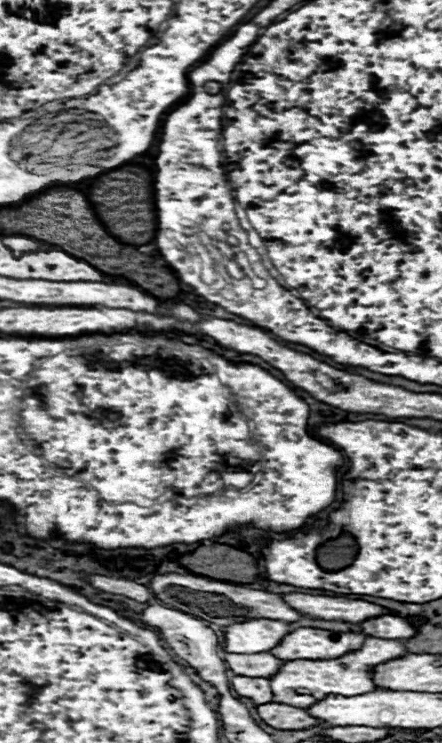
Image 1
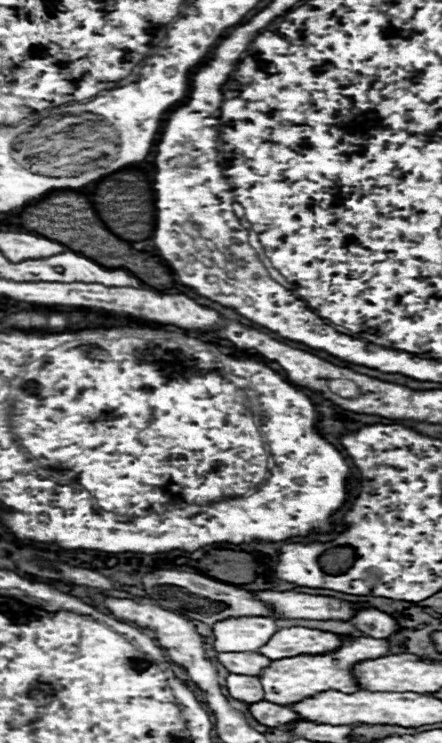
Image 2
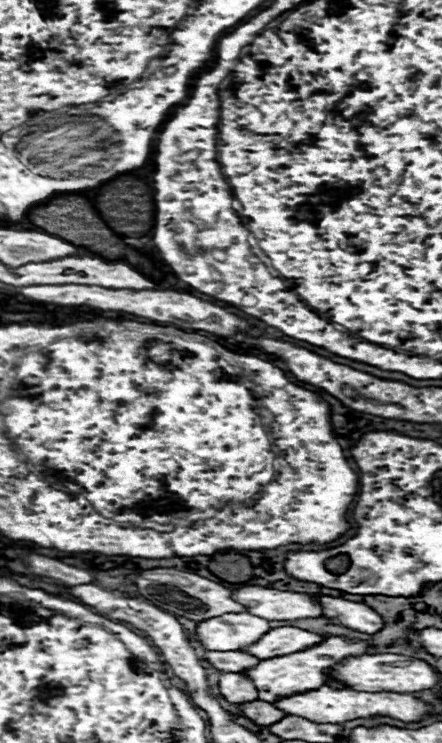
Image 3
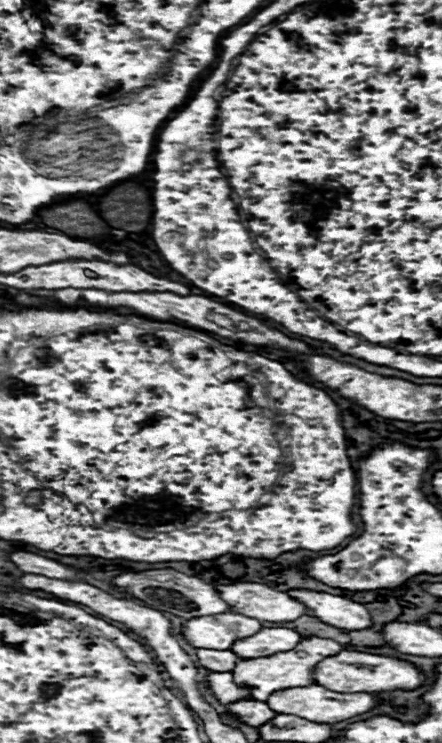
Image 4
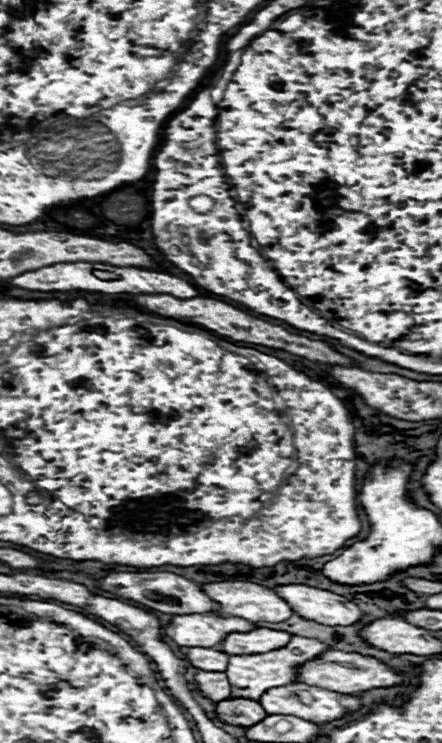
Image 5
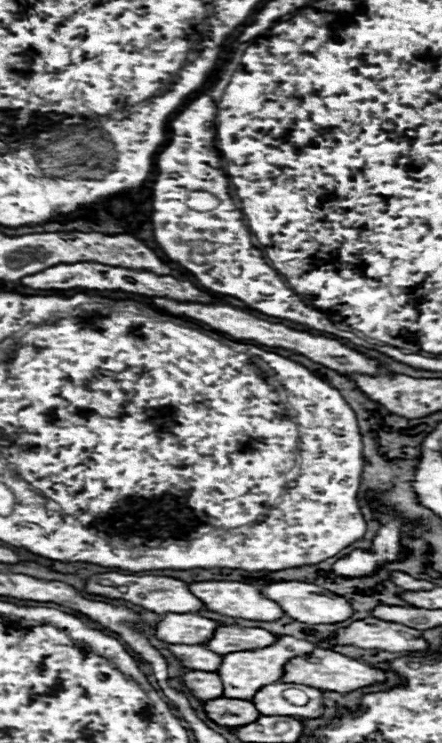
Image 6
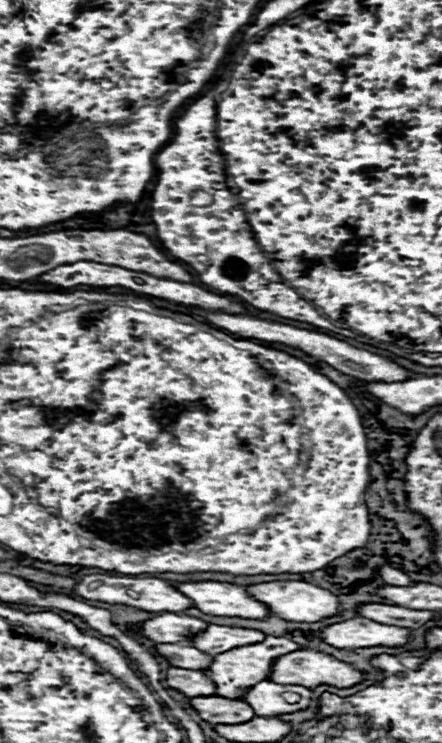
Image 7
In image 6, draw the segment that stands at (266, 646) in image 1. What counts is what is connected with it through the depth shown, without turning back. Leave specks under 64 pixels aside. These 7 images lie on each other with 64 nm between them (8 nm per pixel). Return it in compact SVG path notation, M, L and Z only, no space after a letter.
M166 614L156 628L156 638L168 644L204 644L222 626L200 614Z

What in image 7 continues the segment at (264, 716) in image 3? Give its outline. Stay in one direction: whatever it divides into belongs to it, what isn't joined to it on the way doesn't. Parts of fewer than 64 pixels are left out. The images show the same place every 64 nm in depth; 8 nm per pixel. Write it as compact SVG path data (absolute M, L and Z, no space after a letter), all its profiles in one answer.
M198 696L190 700L192 708L210 724L238 724L252 720L256 714L250 704L222 696Z

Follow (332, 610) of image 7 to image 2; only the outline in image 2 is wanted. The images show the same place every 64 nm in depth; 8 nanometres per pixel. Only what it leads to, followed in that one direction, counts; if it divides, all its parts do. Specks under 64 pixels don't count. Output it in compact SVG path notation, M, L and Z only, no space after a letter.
M366 608L362 612L358 612L358 616L352 620L352 624L364 634L364 636L372 636L372 638L386 638L392 636L394 632L398 632L398 622L374 608Z

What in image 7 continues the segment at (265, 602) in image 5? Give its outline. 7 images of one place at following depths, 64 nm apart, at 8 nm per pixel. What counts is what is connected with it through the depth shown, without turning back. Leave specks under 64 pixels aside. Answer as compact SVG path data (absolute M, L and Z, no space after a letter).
M182 582L176 584L180 592L194 600L196 608L204 614L214 616L236 616L236 618L270 618L274 616L270 608L252 596L248 596L246 586L236 586L230 582Z

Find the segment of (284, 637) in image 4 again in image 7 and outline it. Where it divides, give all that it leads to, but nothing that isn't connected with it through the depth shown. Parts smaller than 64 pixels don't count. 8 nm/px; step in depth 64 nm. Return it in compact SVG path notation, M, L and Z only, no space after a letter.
M210 624L206 632L198 634L194 638L194 646L206 654L218 654L226 652L230 648L238 648L242 644L258 644L266 638L260 630L248 630L248 628L232 628L232 626L218 626Z

